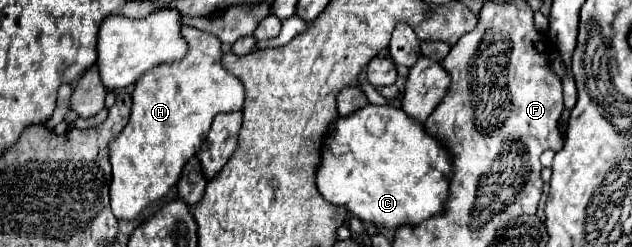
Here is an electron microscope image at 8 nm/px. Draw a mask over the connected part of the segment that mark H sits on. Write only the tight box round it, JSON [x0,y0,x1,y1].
[110,26,244,220]

